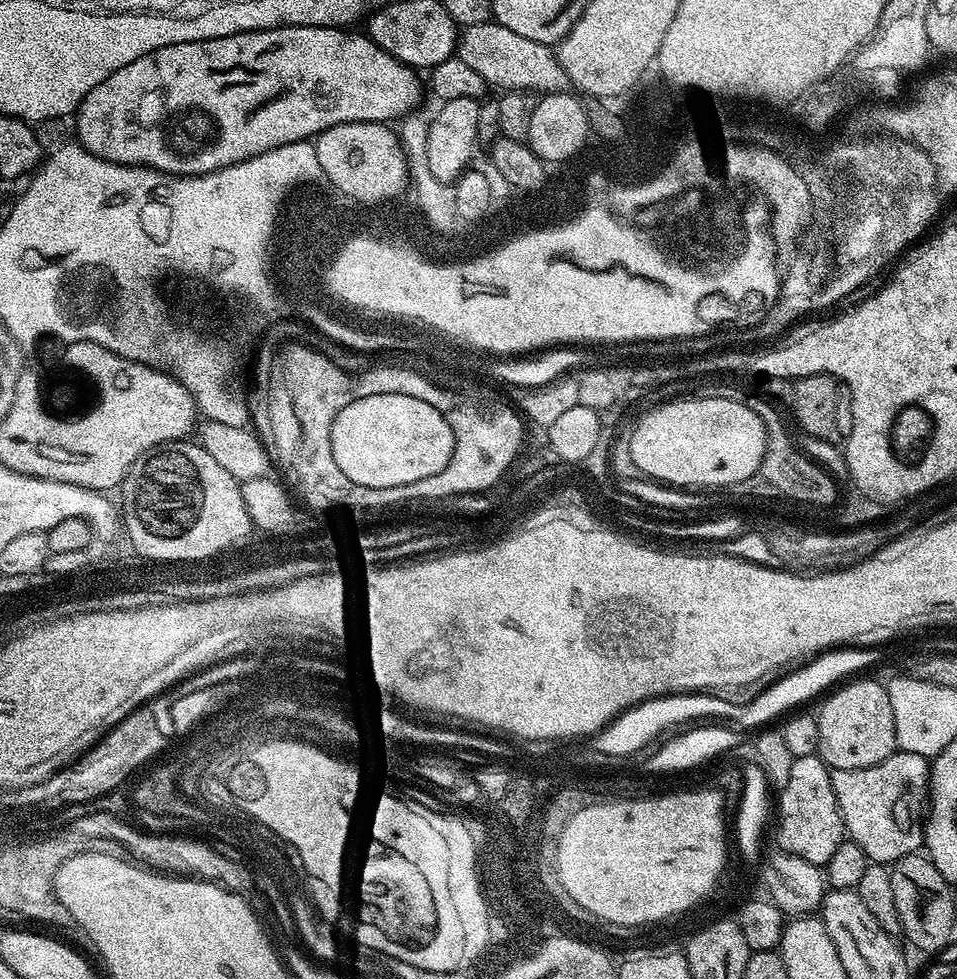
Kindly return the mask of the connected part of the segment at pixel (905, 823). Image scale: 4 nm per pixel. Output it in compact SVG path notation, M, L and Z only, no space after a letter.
M897 750L869 768L834 768L831 774L845 833L862 846L869 861L888 866L911 852L921 851L926 805L930 800L929 757Z

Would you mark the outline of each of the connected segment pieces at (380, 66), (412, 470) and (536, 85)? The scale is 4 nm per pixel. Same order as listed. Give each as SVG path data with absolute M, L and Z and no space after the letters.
M265 28L263 32L239 32L229 36L219 36L209 40L194 42L178 42L170 46L162 46L158 50L150 50L150 54L142 54L142 58L134 58L130 66L122 66L122 70L114 70L106 82L98 82L90 94L84 96L84 101L74 113L76 120L75 139L90 154L100 160L108 160L112 164L127 164L142 168L152 168L156 172L167 172L170 176L207 177L210 172L220 168L228 168L231 164L242 164L253 160L263 152L273 152L287 144L300 144L311 141L328 128L346 123L378 123L399 121L409 115L417 107L420 100L420 80L417 69L408 67L401 60L394 59L386 50L382 50L367 35L355 36L352 30L338 28Z
M374 394L366 398L358 398L344 408L339 409L332 423L332 453L334 454L334 462L338 462L342 474L346 474L346 478L350 478L350 482L354 482L358 486L366 486L367 488L406 486L408 483L418 482L419 479L438 474L450 462L451 452L454 448L454 434L451 432L451 426L446 422L445 413L435 404L422 402L422 398L406 398L406 394L394 394L393 396Z
M495 22L465 27L458 36L458 58L466 62L470 70L478 70L493 89L551 94L567 92L570 88L560 57L549 45L522 38L522 34L514 34L514 30L506 30L506 26Z

